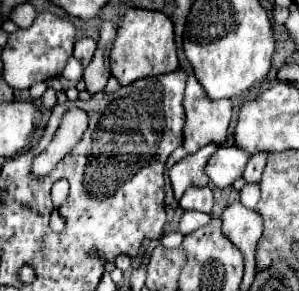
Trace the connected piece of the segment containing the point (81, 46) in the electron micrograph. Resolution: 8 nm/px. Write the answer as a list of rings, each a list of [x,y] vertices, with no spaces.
[[[82,37],[80,41],[76,41],[72,55],[86,67],[86,65],[92,61],[94,51],[96,51],[96,41],[90,39],[90,37]]]

